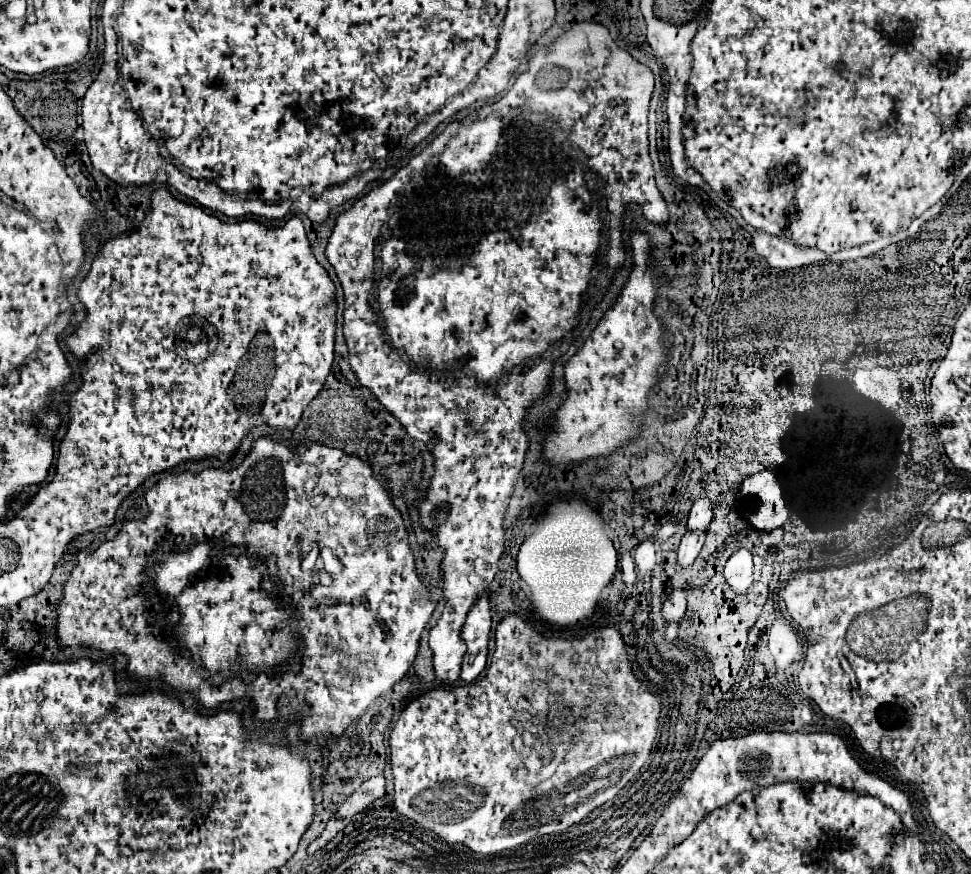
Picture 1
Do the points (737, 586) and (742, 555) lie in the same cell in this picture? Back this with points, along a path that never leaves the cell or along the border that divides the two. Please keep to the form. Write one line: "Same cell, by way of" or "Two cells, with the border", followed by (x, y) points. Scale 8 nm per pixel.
Same cell, by way of (739, 584)

